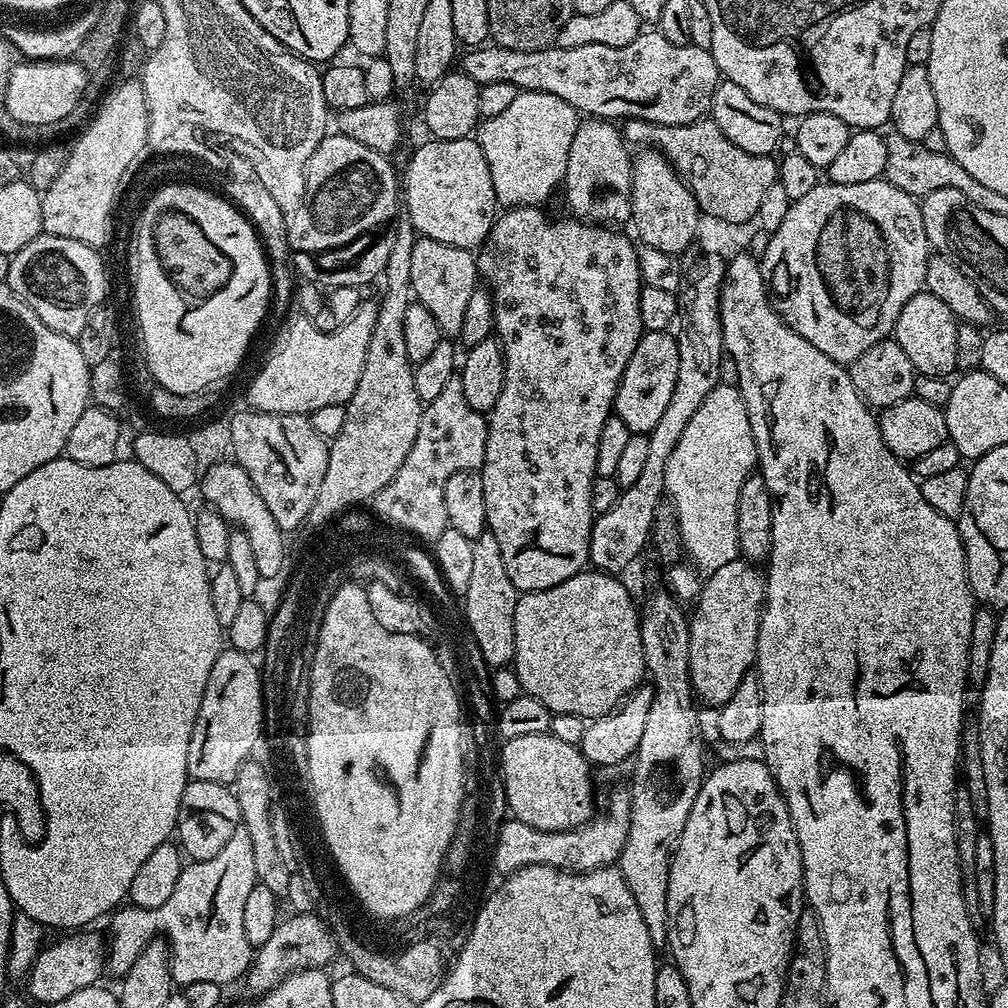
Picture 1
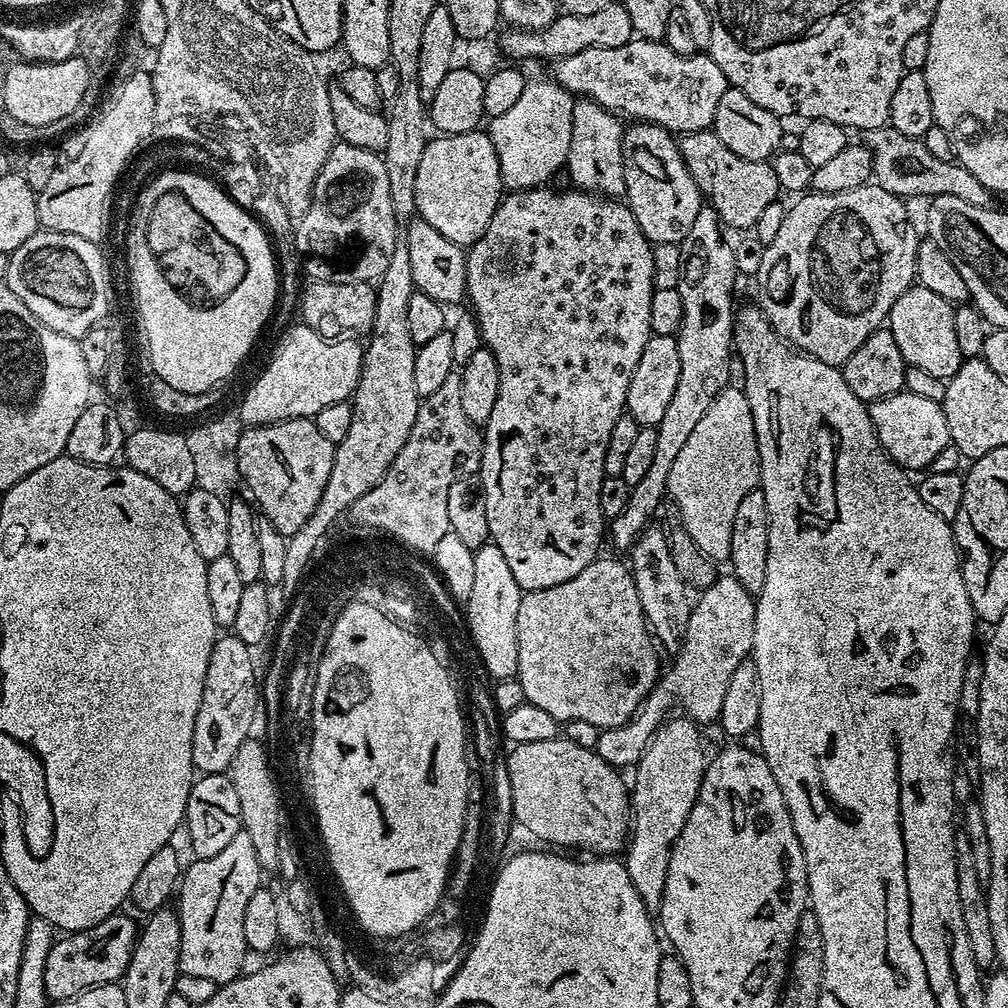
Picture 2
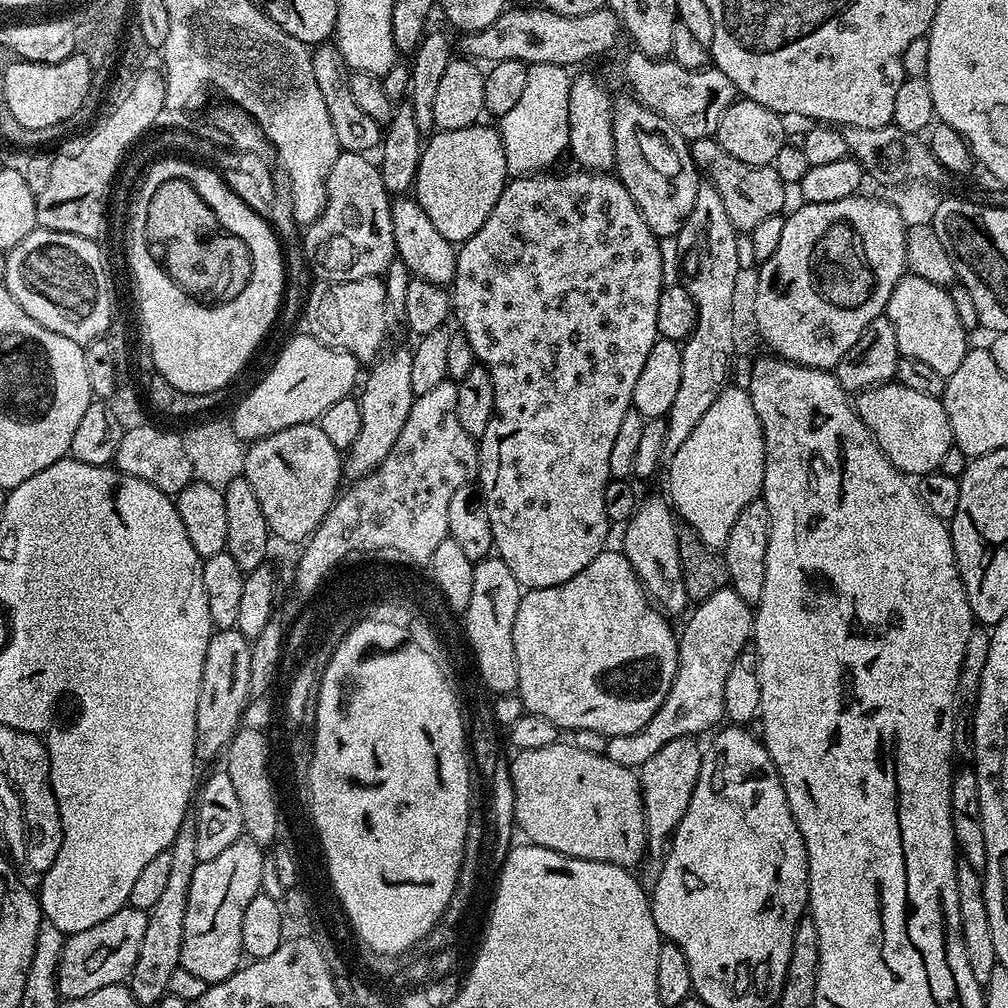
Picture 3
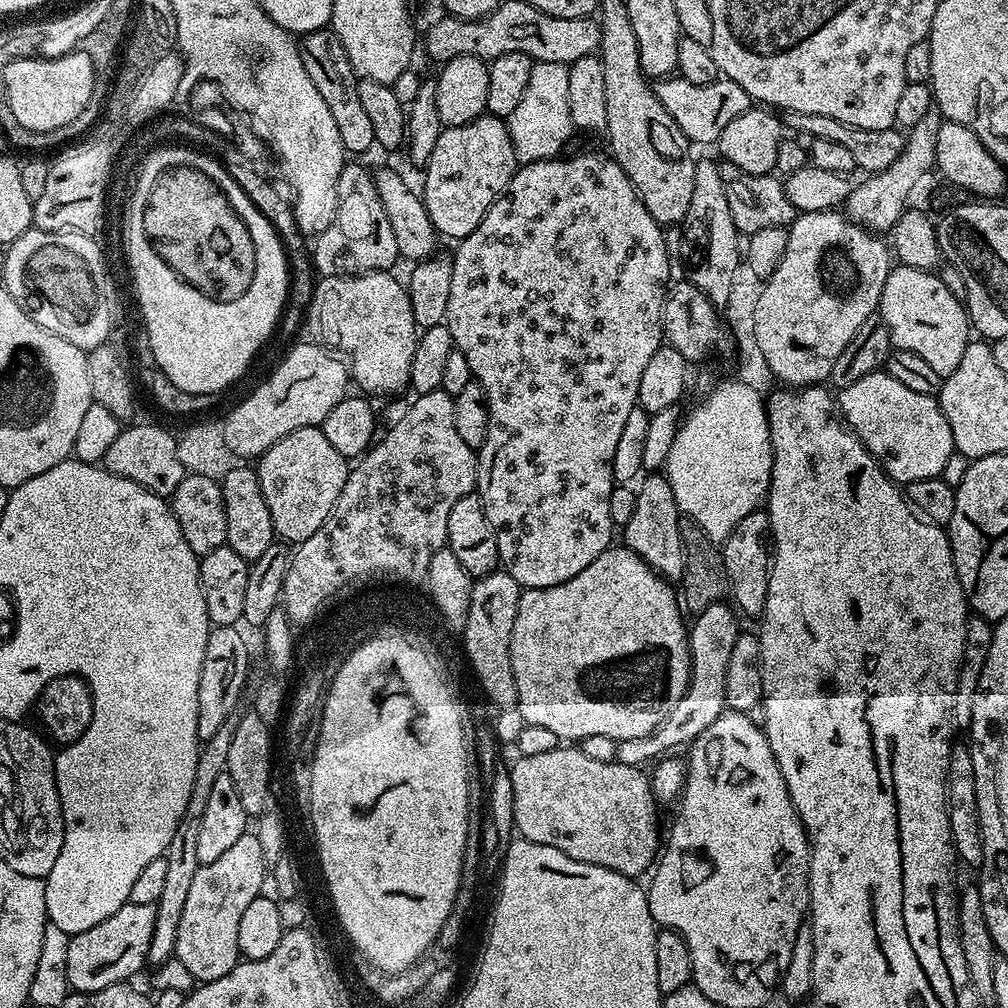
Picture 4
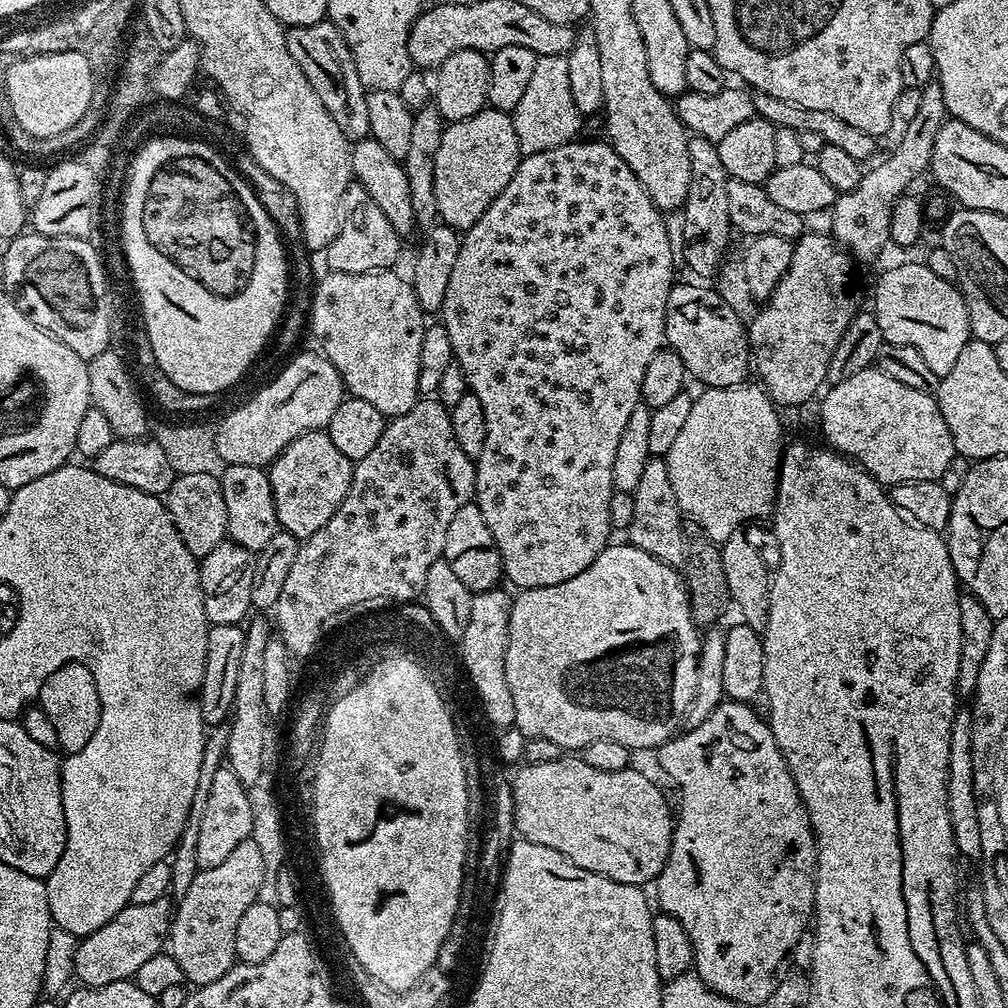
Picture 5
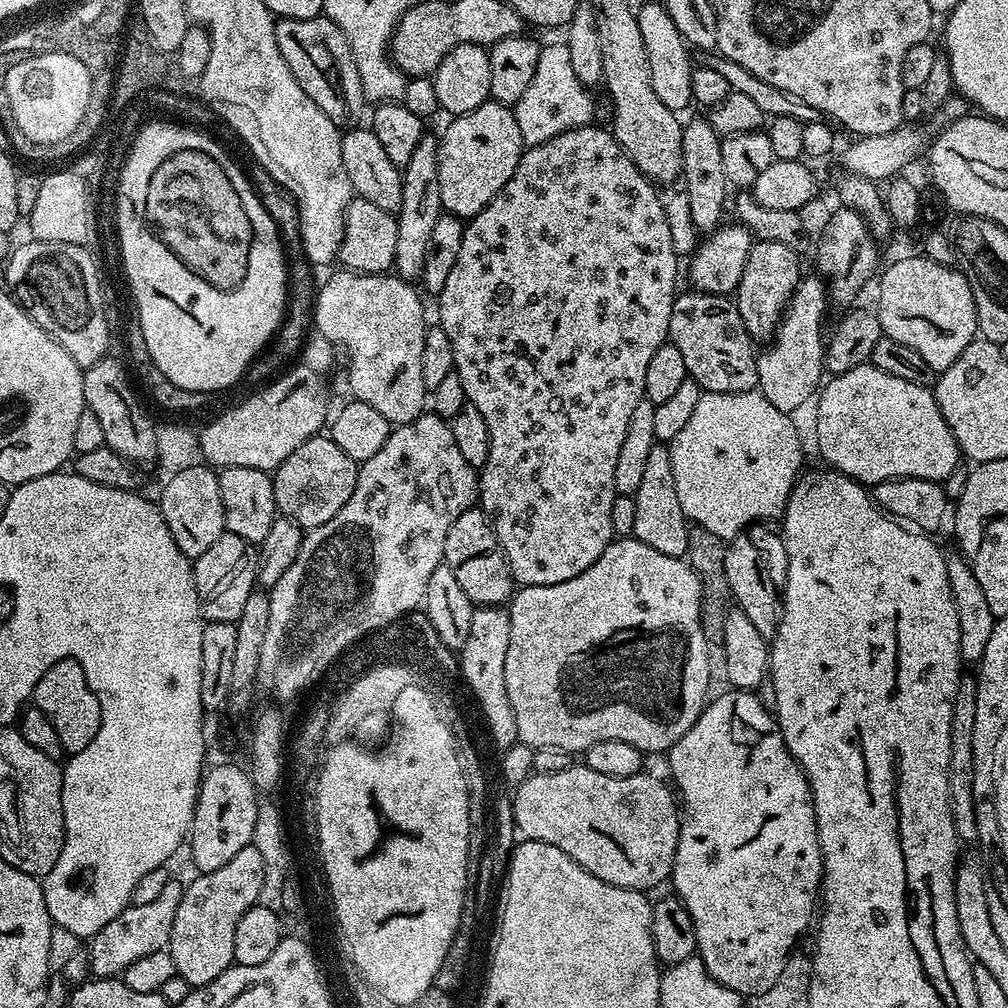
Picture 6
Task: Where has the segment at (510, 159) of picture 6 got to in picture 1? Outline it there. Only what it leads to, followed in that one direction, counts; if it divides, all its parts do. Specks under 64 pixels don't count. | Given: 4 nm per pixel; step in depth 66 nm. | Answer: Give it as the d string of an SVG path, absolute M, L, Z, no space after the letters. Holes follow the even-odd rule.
M475 138L453 140L425 139L425 144L408 160L408 169L402 172L402 204L410 214L410 220L420 236L434 238L469 250L479 249L490 234L492 223L498 215L494 194L494 178L490 178L490 166L486 166L486 154Z

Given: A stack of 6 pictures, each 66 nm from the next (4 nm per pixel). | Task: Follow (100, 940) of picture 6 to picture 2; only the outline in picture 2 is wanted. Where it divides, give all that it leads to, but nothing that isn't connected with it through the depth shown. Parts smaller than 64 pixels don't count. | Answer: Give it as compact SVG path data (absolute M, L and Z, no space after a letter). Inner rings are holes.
M125 914L107 916L98 926L61 935L46 956L44 985L49 1001L74 998L91 988L115 984L123 977L138 935L137 921Z

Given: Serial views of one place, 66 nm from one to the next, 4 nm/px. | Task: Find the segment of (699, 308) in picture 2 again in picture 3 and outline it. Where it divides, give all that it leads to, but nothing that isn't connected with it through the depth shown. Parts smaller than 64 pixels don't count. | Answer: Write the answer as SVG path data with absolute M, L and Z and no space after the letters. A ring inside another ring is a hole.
M701 182L694 198L694 210L674 237L680 255L680 280L696 307L696 322L692 333L683 341L682 382L678 395L666 417L665 457L672 457L690 438L694 426L702 422L702 414L714 406L728 380L728 359L736 348L736 279L740 276L740 244L736 227L726 214L722 194L711 182Z

